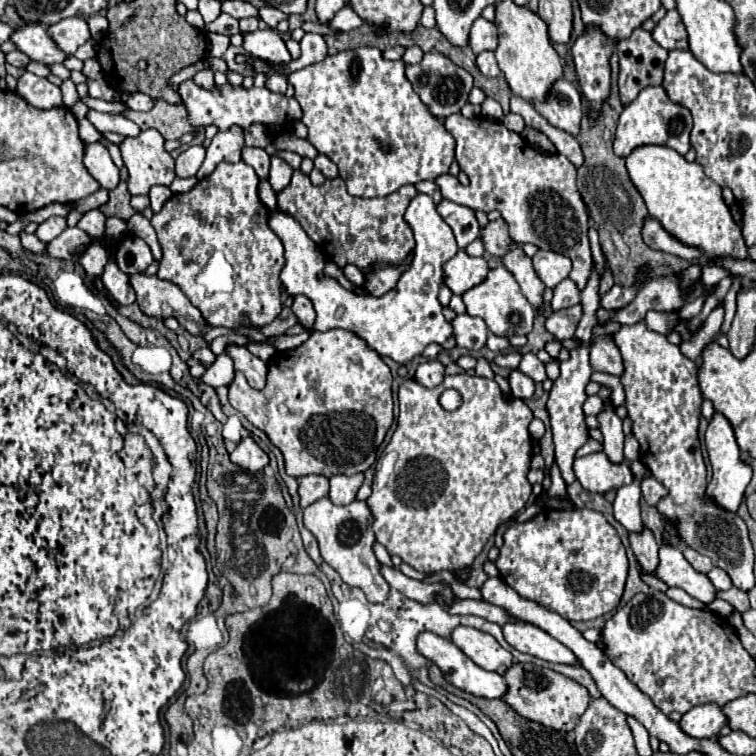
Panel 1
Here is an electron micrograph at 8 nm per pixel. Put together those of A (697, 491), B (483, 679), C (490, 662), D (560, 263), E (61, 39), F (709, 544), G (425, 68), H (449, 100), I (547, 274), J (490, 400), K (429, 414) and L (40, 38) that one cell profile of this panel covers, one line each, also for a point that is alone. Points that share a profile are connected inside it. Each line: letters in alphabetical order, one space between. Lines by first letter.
A F
B
C
D I
E
G H
J K
L

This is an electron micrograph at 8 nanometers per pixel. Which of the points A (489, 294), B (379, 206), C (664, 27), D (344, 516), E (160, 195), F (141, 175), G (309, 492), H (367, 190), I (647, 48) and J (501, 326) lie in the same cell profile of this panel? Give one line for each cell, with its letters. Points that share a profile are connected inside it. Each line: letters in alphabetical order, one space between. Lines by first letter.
A J
B
C
D
E
F
G
H
I

